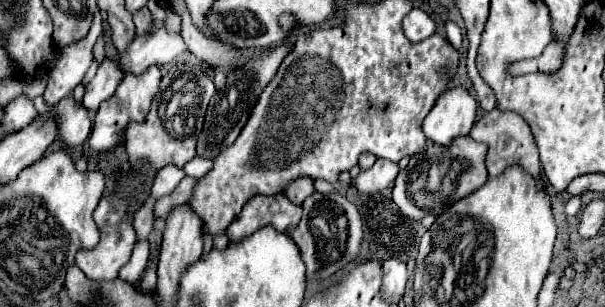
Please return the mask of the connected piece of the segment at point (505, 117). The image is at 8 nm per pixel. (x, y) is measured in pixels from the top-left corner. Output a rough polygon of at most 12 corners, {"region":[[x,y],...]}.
{"region":[[517,112],[483,114],[471,138],[489,144],[487,172],[521,166],[545,190],[539,150]]}

